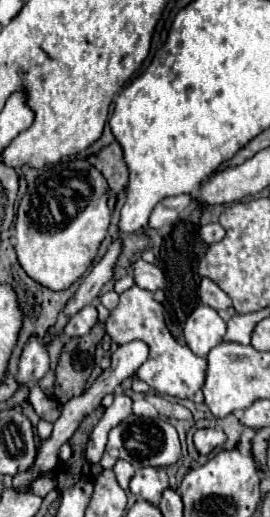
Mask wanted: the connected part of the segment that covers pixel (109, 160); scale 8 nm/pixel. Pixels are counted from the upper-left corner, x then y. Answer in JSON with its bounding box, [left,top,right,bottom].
[94,141,128,199]

